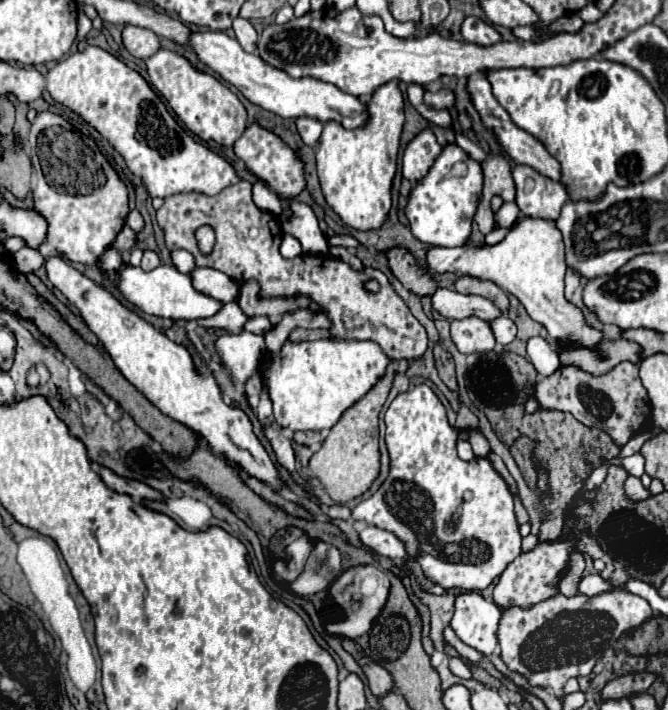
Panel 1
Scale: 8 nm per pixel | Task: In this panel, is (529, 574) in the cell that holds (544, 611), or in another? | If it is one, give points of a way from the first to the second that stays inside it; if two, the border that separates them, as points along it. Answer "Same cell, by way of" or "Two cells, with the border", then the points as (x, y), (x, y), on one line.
Two cells, with the border (502, 609), (515, 606), (530, 608), (533, 604), (551, 599), (551, 596), (555, 596), (558, 593)

